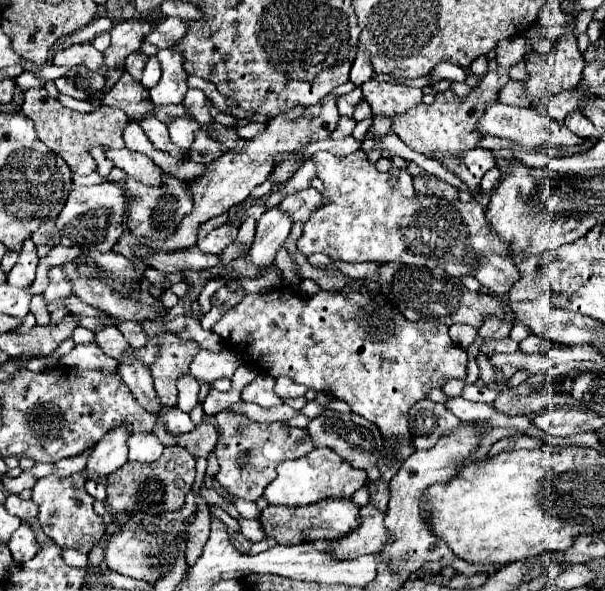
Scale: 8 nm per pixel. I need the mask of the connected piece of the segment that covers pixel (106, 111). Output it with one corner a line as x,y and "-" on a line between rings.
30,88
24,94
22,112
34,122
38,138
52,152
56,152
58,156
62,156
66,160
66,164
70,166
70,170
78,172
78,174
90,174
90,172
96,170
96,164
94,164
94,160
88,154
90,148
94,148
94,146
122,148
124,146
122,132
124,132
124,128
130,122
130,118
122,110
110,108
110,106
100,106
96,112
90,112
90,114
68,110
56,98
46,96
44,88

